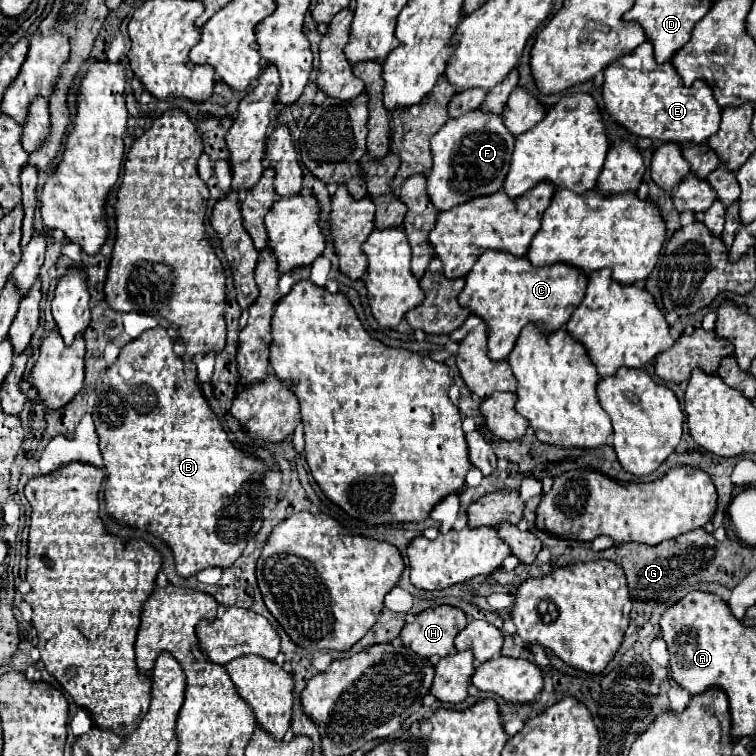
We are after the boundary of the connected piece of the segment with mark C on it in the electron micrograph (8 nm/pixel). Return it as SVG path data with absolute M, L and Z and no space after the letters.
M486 251L484 255L480 255L476 265L468 273L466 285L464 285L462 293L458 295L458 303L460 303L460 307L470 309L474 315L478 315L486 323L486 327L488 327L488 357L492 361L500 363L500 361L506 361L506 357L514 349L514 343L516 343L520 331L528 323L534 323L544 335L550 335L550 333L562 329L566 325L566 321L570 319L572 311L580 305L580 299L584 299L586 283L588 283L588 277L570 265L556 263L550 267L534 267L526 257L516 259L514 255L508 255L508 253Z

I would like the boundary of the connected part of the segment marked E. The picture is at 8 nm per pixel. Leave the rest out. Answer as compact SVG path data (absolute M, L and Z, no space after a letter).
M642 43L632 55L624 55L612 67L604 69L602 85L604 109L636 137L658 139L662 143L694 143L708 141L720 125L720 107L712 99L712 89L700 81L692 87L684 87L680 75L676 75L672 63L654 63L652 45Z

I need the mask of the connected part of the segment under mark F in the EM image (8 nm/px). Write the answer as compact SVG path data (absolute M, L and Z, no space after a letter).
M478 109L462 115L460 119L448 119L430 139L430 151L434 165L426 177L426 187L436 211L442 213L460 203L466 203L468 199L492 195L502 189L504 175L508 173L508 163L514 151L514 135L508 135L500 115Z

